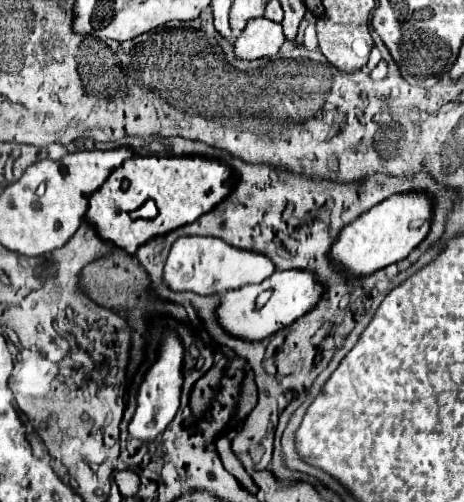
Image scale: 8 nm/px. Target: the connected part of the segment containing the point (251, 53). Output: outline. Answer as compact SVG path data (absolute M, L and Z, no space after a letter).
M262 17L250 21L246 29L238 35L234 43L234 55L236 59L244 61L254 61L262 57L272 59L280 51L282 43L284 43L282 25Z

